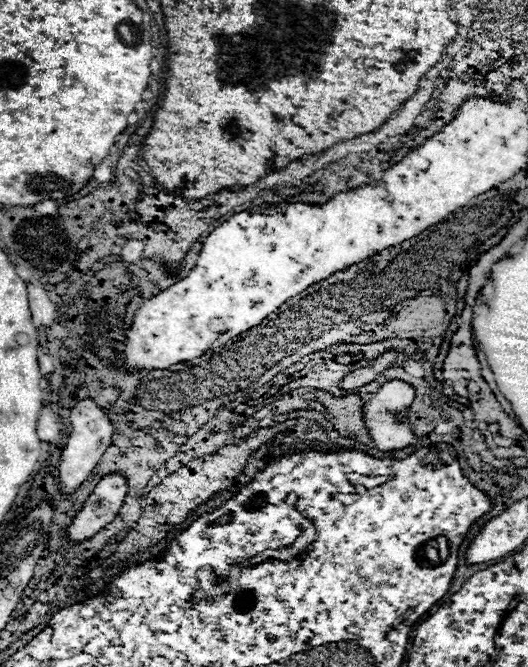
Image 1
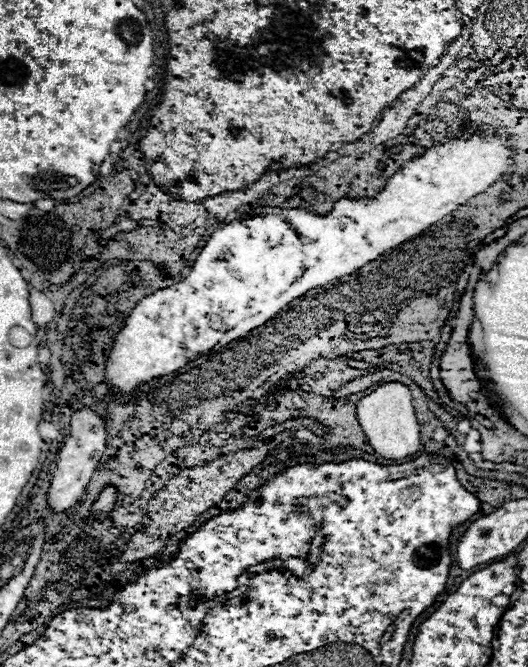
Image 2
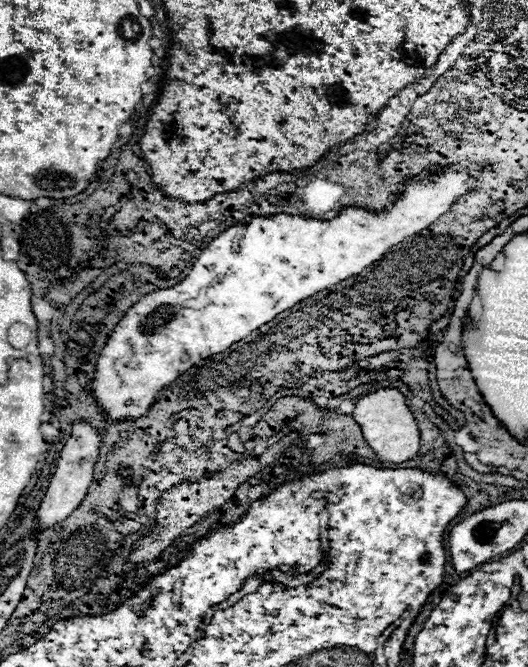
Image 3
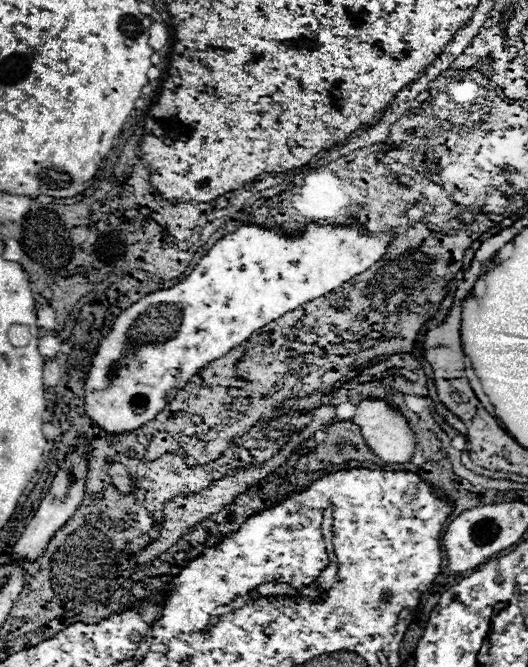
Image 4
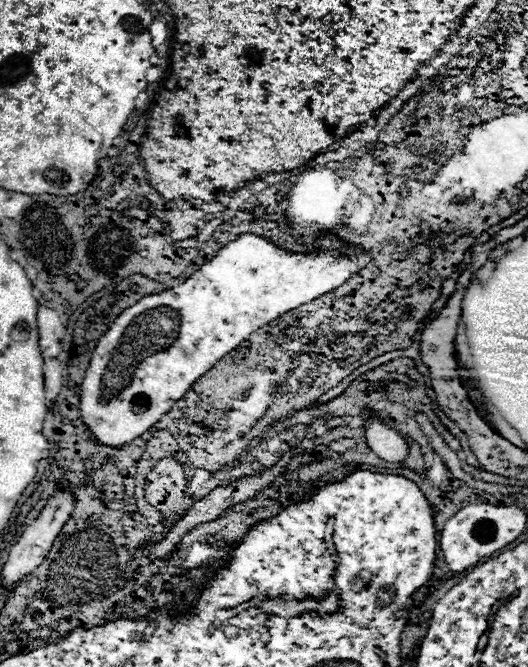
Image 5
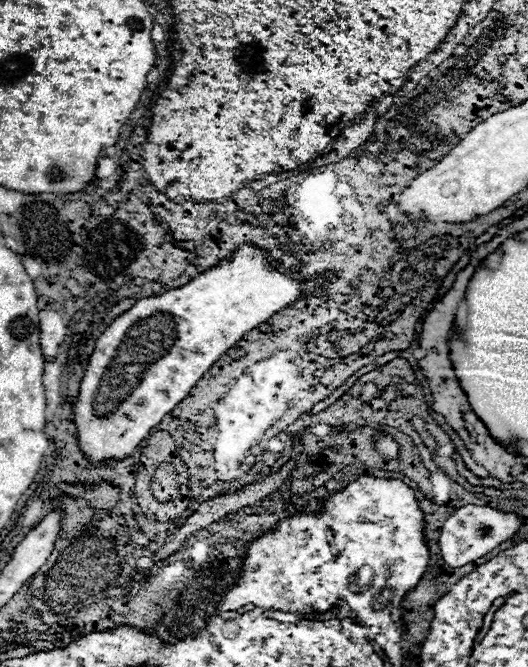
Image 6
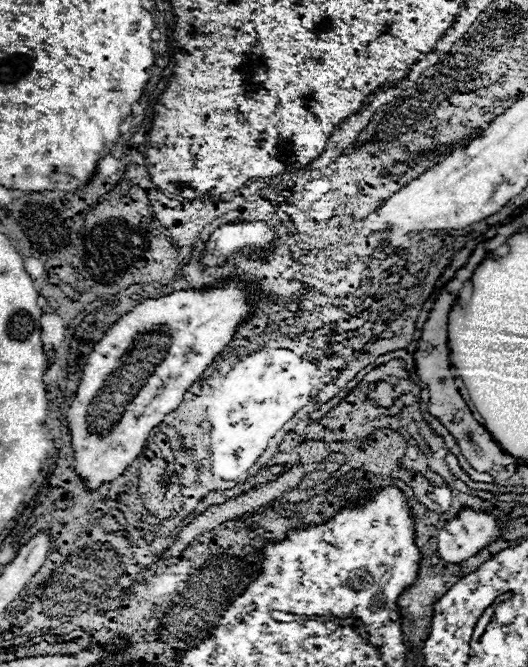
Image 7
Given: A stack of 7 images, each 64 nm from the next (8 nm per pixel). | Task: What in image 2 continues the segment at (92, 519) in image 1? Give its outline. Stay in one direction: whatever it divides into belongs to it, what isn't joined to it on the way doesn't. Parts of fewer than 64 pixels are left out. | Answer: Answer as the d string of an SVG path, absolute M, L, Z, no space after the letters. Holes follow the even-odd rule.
M114 486L104 488L104 490L100 492L100 496L98 496L96 504L94 504L94 512L96 512L96 514L102 514L102 516L106 516L106 514L112 510L114 500L116 500L116 488L114 488Z

